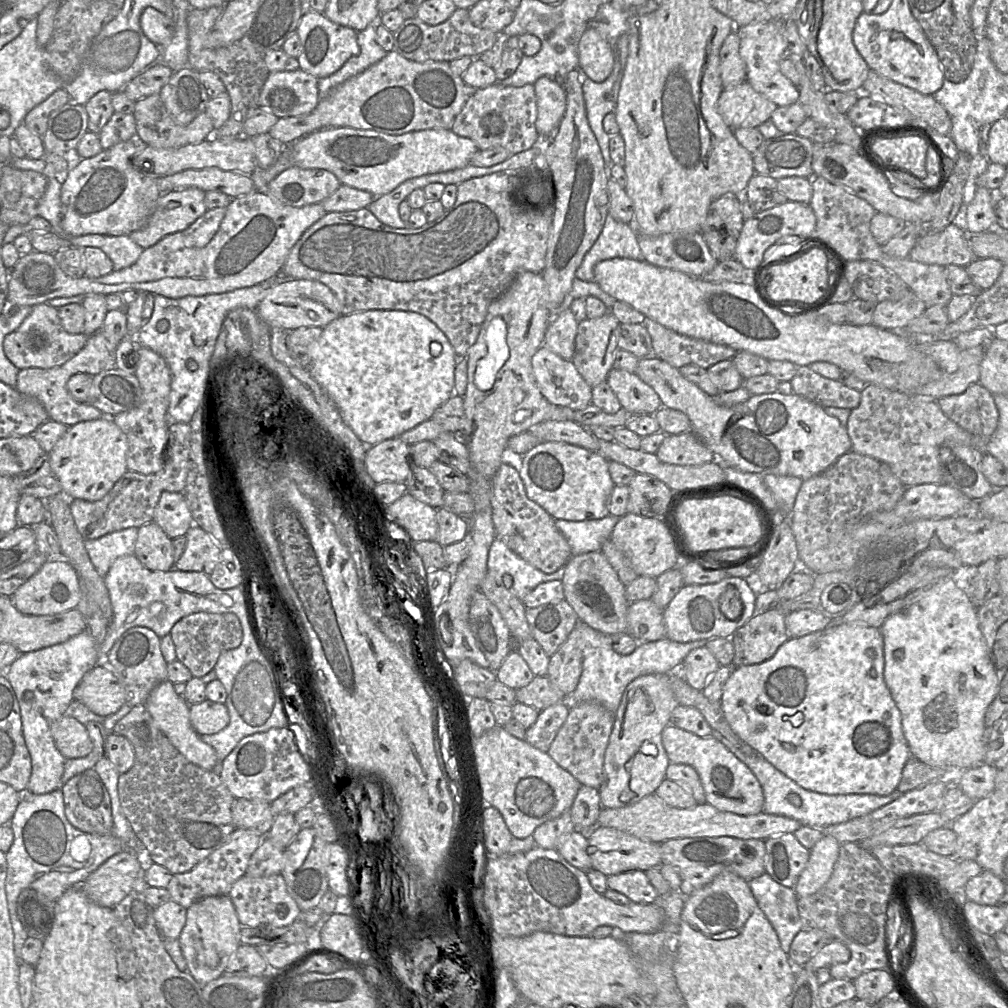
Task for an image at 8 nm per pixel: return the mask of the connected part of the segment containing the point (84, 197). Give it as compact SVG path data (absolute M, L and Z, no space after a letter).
M136 138L123 141L103 149L91 158L81 159L77 154L68 156L69 172L61 189L62 229L67 236L82 236L87 234L102 234L110 236L129 235L141 229L154 212L156 201L161 193L153 175L142 173L133 166L132 156L136 152Z

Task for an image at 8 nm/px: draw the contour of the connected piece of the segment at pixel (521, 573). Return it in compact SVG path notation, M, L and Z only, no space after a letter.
M495 538L489 549L487 569L493 577L511 575L513 585L510 591L522 601L541 583L562 581L566 565L552 574L546 574L514 553L501 539Z

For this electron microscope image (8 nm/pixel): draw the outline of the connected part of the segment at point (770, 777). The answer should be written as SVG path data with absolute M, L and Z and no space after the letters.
M713 730L714 738L718 739L730 752L744 763L758 779L764 794L763 812L792 818L815 828L826 828L841 824L851 819L864 816L898 798L901 793L894 790L891 794L880 796L875 794L838 794L828 795L804 789L792 779L784 775L761 755L749 756L740 751L734 744L719 732Z

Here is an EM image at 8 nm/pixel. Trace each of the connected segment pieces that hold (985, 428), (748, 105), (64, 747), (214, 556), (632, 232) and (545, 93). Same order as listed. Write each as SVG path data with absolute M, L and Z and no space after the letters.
M979 382L961 394L945 396L937 402L949 419L981 439L989 439L997 428L999 412L993 394Z
M747 81L732 88L724 89L718 100L718 112L732 130L737 128L757 128L762 123L770 120L777 107L775 103L755 91Z
M63 715L51 724L51 734L60 753L66 759L89 755L94 745L85 725L69 715Z
M192 525L185 536L186 548L174 568L180 571L201 572L210 576L220 562L222 547L209 533L196 525Z
M608 214L599 237L578 267L576 277L582 281L594 281L596 264L612 258L645 260L634 224L623 223Z
M542 76L534 83L537 101L537 120L535 126L542 138L550 138L553 135L565 114L566 92L560 80L562 81L562 79Z

